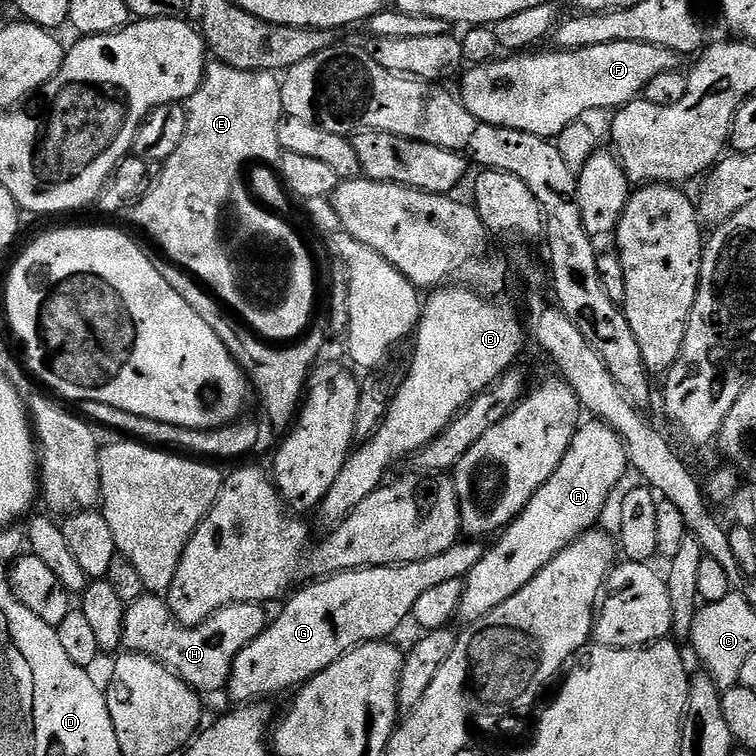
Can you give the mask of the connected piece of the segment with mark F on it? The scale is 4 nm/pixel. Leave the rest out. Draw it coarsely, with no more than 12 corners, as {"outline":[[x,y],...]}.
{"outline":[[646,42],[469,67],[482,122],[545,138],[619,110],[681,57]]}

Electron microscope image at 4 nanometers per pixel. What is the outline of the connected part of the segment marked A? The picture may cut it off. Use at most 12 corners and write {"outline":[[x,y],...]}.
{"outline":[[577,428],[558,470],[464,580],[476,624],[593,531],[630,472],[619,434]]}

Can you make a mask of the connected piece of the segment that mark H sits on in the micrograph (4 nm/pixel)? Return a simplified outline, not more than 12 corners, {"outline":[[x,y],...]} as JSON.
{"outline":[[160,594],[127,605],[123,647],[201,694],[266,627],[263,603],[186,628]]}

